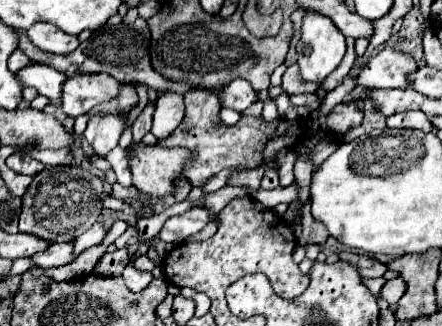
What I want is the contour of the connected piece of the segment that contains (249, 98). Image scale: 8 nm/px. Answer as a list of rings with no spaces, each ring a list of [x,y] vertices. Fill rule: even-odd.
[[[242,78],[224,86],[218,96],[220,96],[220,104],[224,108],[232,108],[236,112],[244,112],[250,104],[258,102],[258,92],[254,92],[254,88]]]

